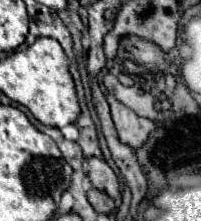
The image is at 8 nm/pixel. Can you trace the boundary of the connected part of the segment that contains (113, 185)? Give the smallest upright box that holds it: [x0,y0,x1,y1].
[87,157,121,205]

